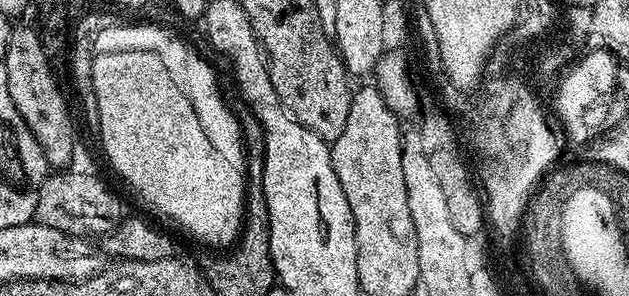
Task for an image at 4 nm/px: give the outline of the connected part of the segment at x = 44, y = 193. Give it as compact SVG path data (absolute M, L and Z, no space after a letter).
M72 169L49 174L45 179L38 193L35 222L81 237L102 237L106 232L112 231L122 218L119 197L98 176L68 170Z

